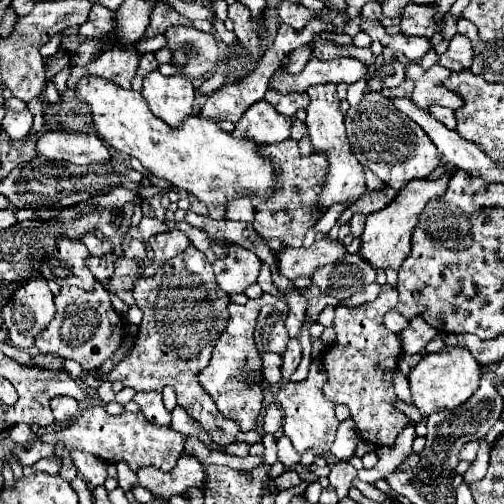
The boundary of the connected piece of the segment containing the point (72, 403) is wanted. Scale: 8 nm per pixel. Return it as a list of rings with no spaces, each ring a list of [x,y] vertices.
[[[55,397],[51,399],[51,411],[55,421],[69,421],[77,413],[77,401],[73,397]]]

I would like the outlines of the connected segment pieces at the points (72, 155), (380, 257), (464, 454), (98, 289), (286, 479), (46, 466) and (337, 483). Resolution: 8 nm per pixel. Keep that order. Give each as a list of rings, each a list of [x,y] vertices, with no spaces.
[[[47,131],[37,139],[37,155],[61,159],[75,165],[89,165],[109,159],[109,149],[97,135],[73,135]]]
[[[445,173],[441,179],[437,181],[411,181],[405,185],[405,189],[399,191],[399,195],[395,197],[395,201],[391,201],[391,205],[387,205],[387,209],[381,209],[379,213],[371,213],[371,217],[367,217],[365,221],[365,229],[361,233],[361,247],[359,247],[359,255],[373,267],[373,269],[399,269],[401,263],[407,259],[409,249],[411,249],[411,231],[415,229],[417,221],[419,221],[419,211],[425,209],[427,201],[441,197],[443,189],[447,187],[447,177],[451,175]]]
[[[473,441],[473,443],[465,443],[465,445],[461,447],[461,451],[459,451],[459,453],[461,453],[459,459],[471,463],[471,461],[477,457],[477,449],[479,449],[479,443],[477,443],[477,441]]]
[[[101,283],[93,285],[93,289],[85,291],[79,287],[61,287],[55,295],[55,317],[51,323],[35,337],[35,347],[41,353],[55,353],[65,359],[77,361],[83,369],[97,369],[107,357],[115,353],[125,337],[125,323],[119,313],[111,305],[109,293]]]
[[[295,470],[288,471],[277,477],[275,483],[279,491],[284,491],[296,487],[301,483],[301,479]]]
[[[47,457],[47,459],[41,459],[39,463],[33,465],[37,471],[45,471],[45,473],[51,473],[51,475],[59,475],[59,469],[61,469],[61,457]]]
[[[339,461],[339,463],[331,463],[331,473],[329,473],[329,483],[331,487],[337,491],[337,497],[343,499],[347,497],[347,491],[353,483],[353,479],[357,477],[357,469],[347,463],[347,461]]]

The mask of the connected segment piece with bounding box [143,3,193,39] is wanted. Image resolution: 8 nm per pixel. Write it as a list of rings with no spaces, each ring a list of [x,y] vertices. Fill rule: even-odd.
[[[155,3],[153,11],[151,11],[151,21],[147,25],[147,31],[143,35],[143,39],[155,37],[159,33],[165,33],[169,27],[173,25],[192,26],[192,21],[183,17],[179,13],[175,13],[175,9],[171,9],[169,5],[163,3]]]

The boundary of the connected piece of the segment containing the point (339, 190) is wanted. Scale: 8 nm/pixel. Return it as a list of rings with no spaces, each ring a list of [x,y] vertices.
[[[325,83],[325,85],[313,85],[311,89],[307,89],[309,97],[313,99],[313,107],[307,107],[307,127],[309,127],[309,137],[311,143],[317,151],[325,153],[331,161],[329,171],[327,171],[327,181],[325,187],[319,195],[319,205],[321,209],[329,209],[335,203],[341,203],[349,197],[355,195],[363,195],[365,193],[365,173],[363,167],[359,165],[359,161],[355,159],[355,155],[351,153],[351,145],[347,141],[345,135],[345,125],[343,125],[343,113],[339,109],[339,97],[335,91],[335,83]]]

